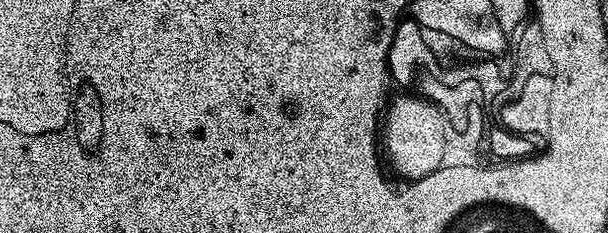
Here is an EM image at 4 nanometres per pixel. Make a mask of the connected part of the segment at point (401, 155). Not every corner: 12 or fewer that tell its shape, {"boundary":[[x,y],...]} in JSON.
{"boundary":[[401,100],[383,120],[383,148],[421,176],[466,164],[439,105]]}

